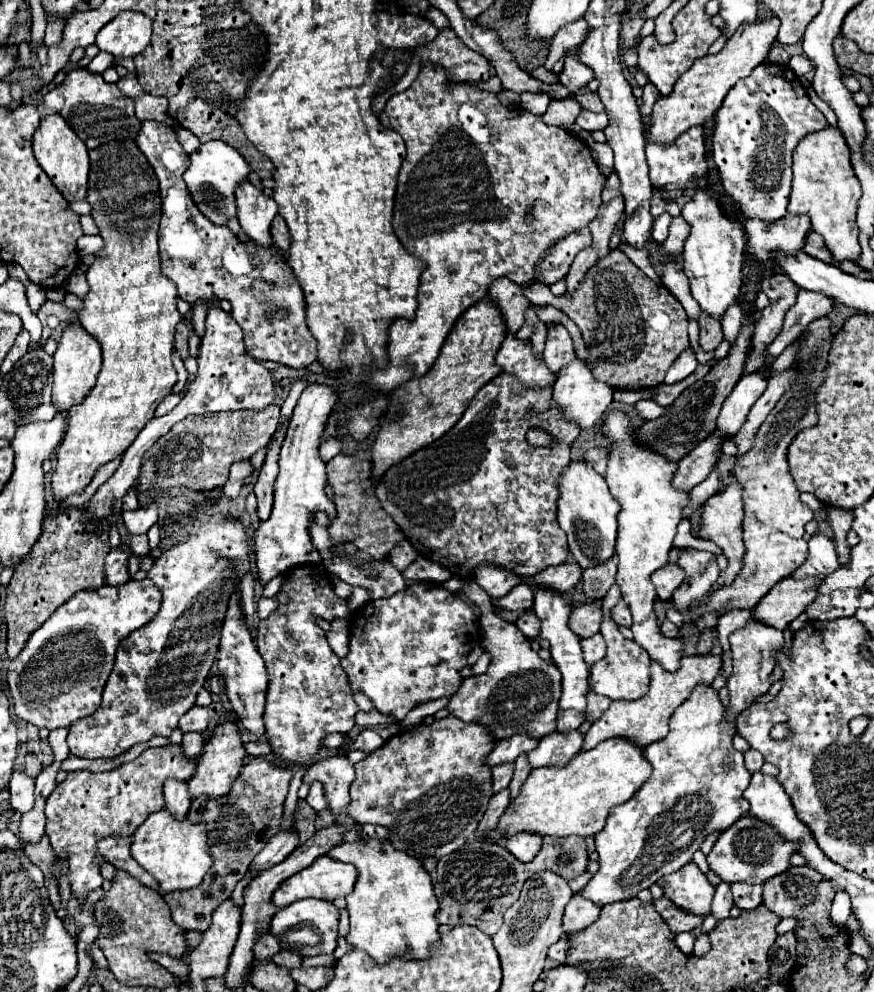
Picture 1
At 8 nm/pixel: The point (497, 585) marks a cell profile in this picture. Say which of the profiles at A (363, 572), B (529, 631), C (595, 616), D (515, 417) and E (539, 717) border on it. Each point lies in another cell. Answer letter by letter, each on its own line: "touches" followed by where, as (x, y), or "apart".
A: apart
B: apart
C: apart
D: touches (498, 566)
E: touches (482, 589)

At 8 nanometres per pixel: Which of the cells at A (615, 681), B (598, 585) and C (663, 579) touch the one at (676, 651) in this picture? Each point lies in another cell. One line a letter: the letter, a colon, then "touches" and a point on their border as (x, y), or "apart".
A: touches (643, 649)
B: touches (617, 566)
C: touches (653, 582)

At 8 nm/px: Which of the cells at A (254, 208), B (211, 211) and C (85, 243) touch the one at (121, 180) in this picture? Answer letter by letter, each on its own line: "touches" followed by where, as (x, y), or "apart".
A: apart
B: apart
C: touches (103, 244)

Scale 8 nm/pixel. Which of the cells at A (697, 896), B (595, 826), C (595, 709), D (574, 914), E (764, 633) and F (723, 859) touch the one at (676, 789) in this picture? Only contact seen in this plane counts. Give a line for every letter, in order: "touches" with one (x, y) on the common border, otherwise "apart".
A: touches (674, 871)
B: touches (632, 795)
C: apart
D: touches (590, 900)
E: touches (727, 718)
F: touches (733, 823)

